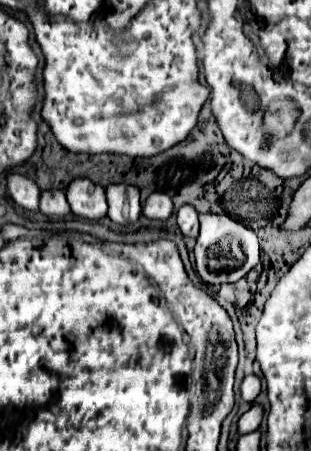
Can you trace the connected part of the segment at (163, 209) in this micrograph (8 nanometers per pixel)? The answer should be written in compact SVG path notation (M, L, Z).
M152 193L142 209L142 215L152 221L166 221L172 213L172 201L166 193Z

